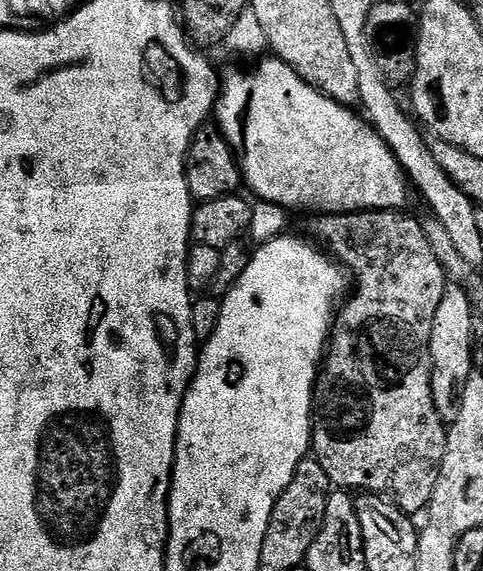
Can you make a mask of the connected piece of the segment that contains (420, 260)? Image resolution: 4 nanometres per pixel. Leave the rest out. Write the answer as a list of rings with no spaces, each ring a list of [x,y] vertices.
[[[400,209],[395,211],[352,211],[349,215],[320,213],[309,218],[312,220],[308,223],[309,233],[307,232],[307,234],[317,244],[327,248],[331,258],[335,259],[351,278],[352,275],[356,278],[356,292],[353,295],[351,292],[347,296],[346,302],[334,316],[330,342],[326,348],[322,366],[318,371],[314,388],[312,446],[310,451],[322,465],[322,469],[326,469],[326,477],[332,483],[333,488],[351,489],[356,493],[383,495],[391,499],[405,513],[413,513],[412,511],[419,511],[420,513],[427,508],[431,501],[447,445],[446,423],[440,420],[440,411],[436,408],[435,397],[432,396],[434,388],[432,386],[432,358],[430,357],[430,329],[434,325],[434,313],[438,313],[438,305],[442,305],[442,293],[446,286],[446,272],[443,265],[438,261],[438,257],[434,257],[434,249],[430,249],[430,241],[424,232],[423,222],[419,218],[417,220],[411,219],[410,216],[403,215],[404,213]]]

